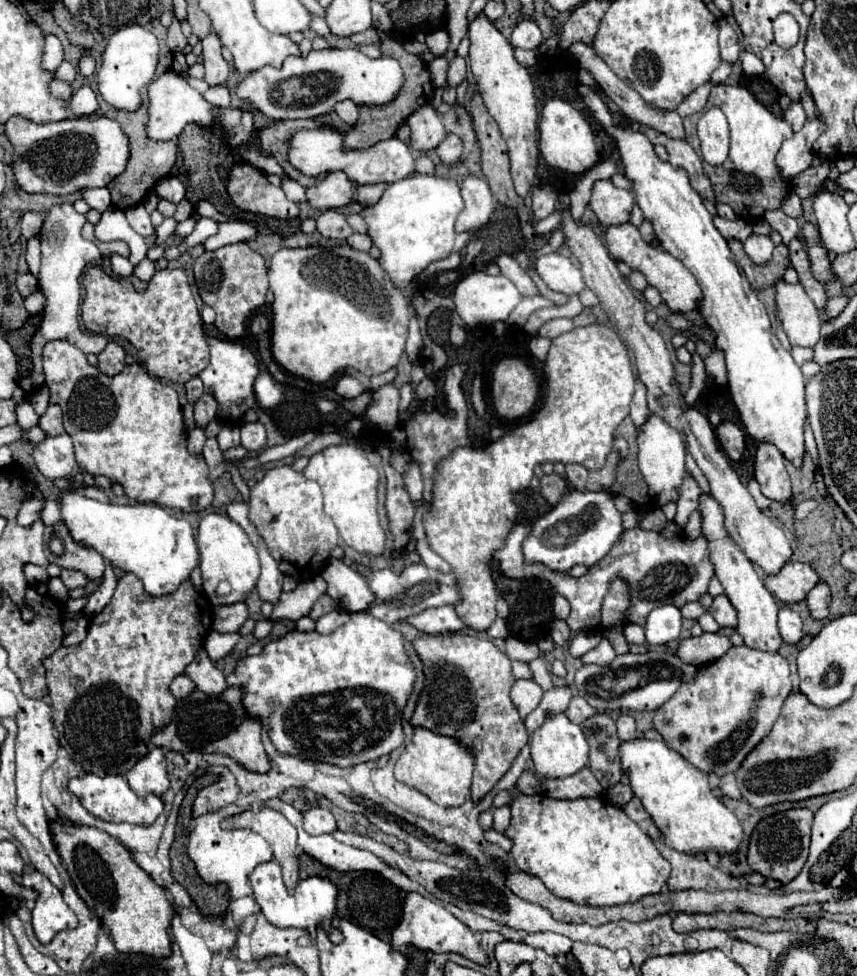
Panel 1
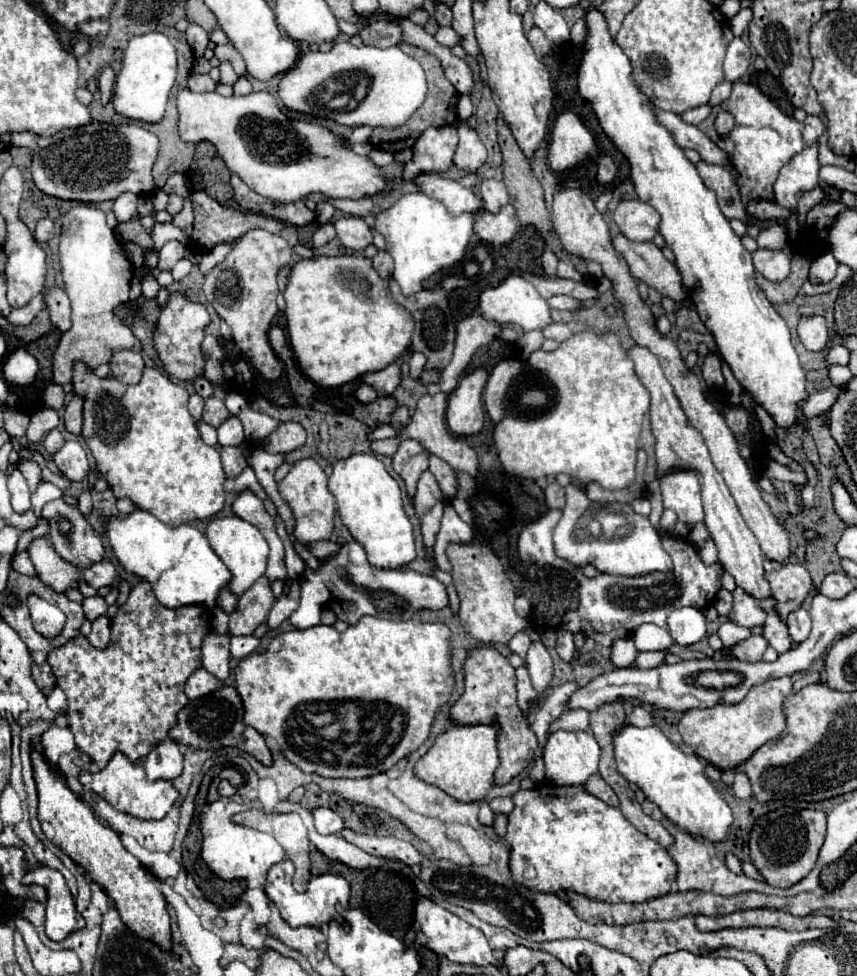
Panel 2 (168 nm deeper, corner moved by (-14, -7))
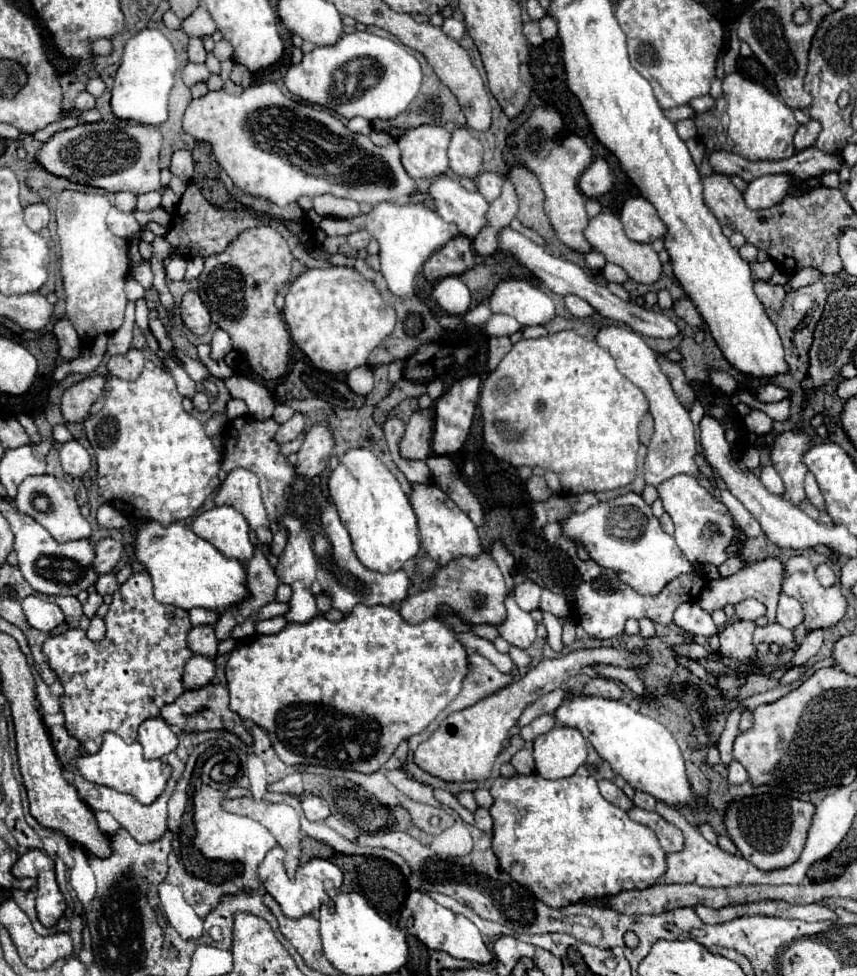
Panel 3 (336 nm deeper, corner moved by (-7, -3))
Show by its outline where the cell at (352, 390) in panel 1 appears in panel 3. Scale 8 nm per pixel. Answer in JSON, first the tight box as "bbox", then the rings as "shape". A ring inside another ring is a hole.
{"bbox":[347,366,373,394],"shape":[[[359,366],[347,374],[347,384],[355,394],[369,394],[373,390],[373,372],[369,366]]]}

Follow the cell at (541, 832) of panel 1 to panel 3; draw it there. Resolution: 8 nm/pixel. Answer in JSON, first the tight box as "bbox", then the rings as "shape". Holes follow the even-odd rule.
{"bbox":[489,766,665,908],"shape":[[[579,766],[573,776],[561,780],[545,780],[537,772],[529,776],[515,774],[511,778],[499,776],[489,792],[493,796],[493,806],[489,808],[493,818],[491,848],[499,858],[501,868],[551,908],[601,900],[605,896],[615,896],[621,890],[643,890],[653,886],[665,874],[665,852],[659,846],[655,832],[633,822],[625,810],[607,802],[599,794],[597,780],[585,766]]]}

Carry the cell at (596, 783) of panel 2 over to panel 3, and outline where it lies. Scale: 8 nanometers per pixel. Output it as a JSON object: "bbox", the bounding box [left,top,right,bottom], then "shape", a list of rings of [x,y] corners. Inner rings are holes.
{"bbox":[599,780,633,810],"shape":[[[601,780],[601,782],[599,782],[599,790],[601,790],[601,794],[603,794],[605,800],[609,800],[609,802],[615,804],[615,806],[619,806],[621,810],[631,810],[631,808],[633,808],[633,802],[631,802],[631,800],[623,794],[623,790],[617,788],[613,782]]]}

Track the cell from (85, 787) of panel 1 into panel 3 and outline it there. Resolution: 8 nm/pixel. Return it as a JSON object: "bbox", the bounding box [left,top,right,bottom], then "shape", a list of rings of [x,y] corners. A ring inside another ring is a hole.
{"bbox":[73,732,171,804],"shape":[[[107,732],[103,736],[103,746],[95,754],[85,754],[77,756],[73,760],[73,766],[81,772],[81,776],[89,782],[103,784],[109,788],[115,788],[119,792],[135,796],[141,804],[151,804],[157,800],[157,796],[165,790],[165,784],[171,776],[171,766],[165,760],[147,760],[143,756],[143,746],[139,742],[127,744],[121,736]]]}

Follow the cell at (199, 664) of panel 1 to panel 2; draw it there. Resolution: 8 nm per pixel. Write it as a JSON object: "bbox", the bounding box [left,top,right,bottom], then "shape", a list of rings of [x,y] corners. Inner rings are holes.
{"bbox":[202,634,230,682],"shape":[[[208,634],[202,644],[202,666],[214,674],[220,682],[230,676],[230,636],[228,634]]]}

